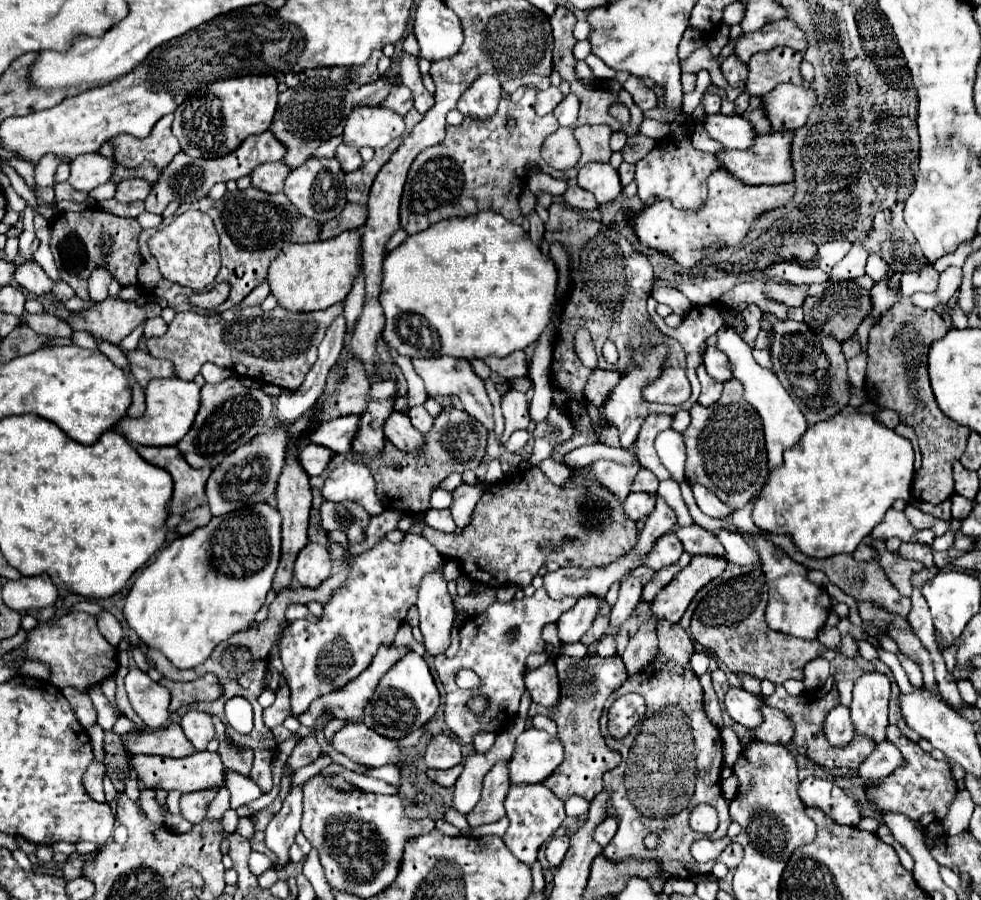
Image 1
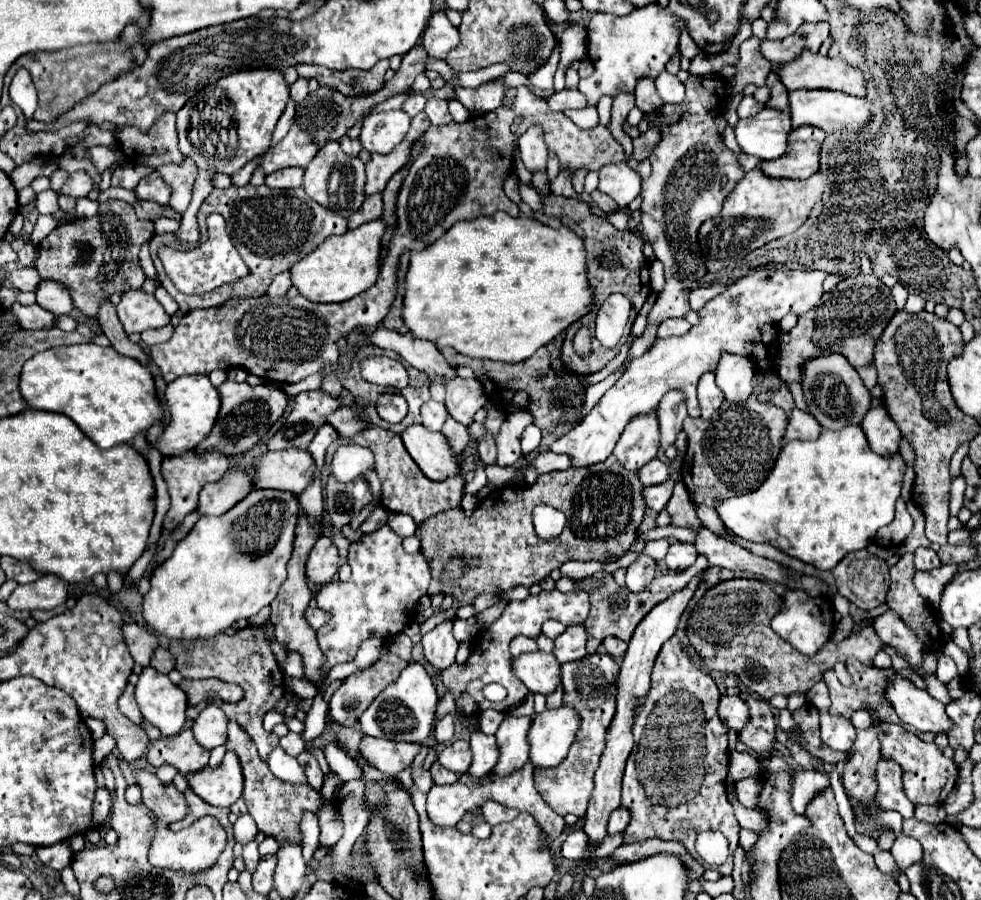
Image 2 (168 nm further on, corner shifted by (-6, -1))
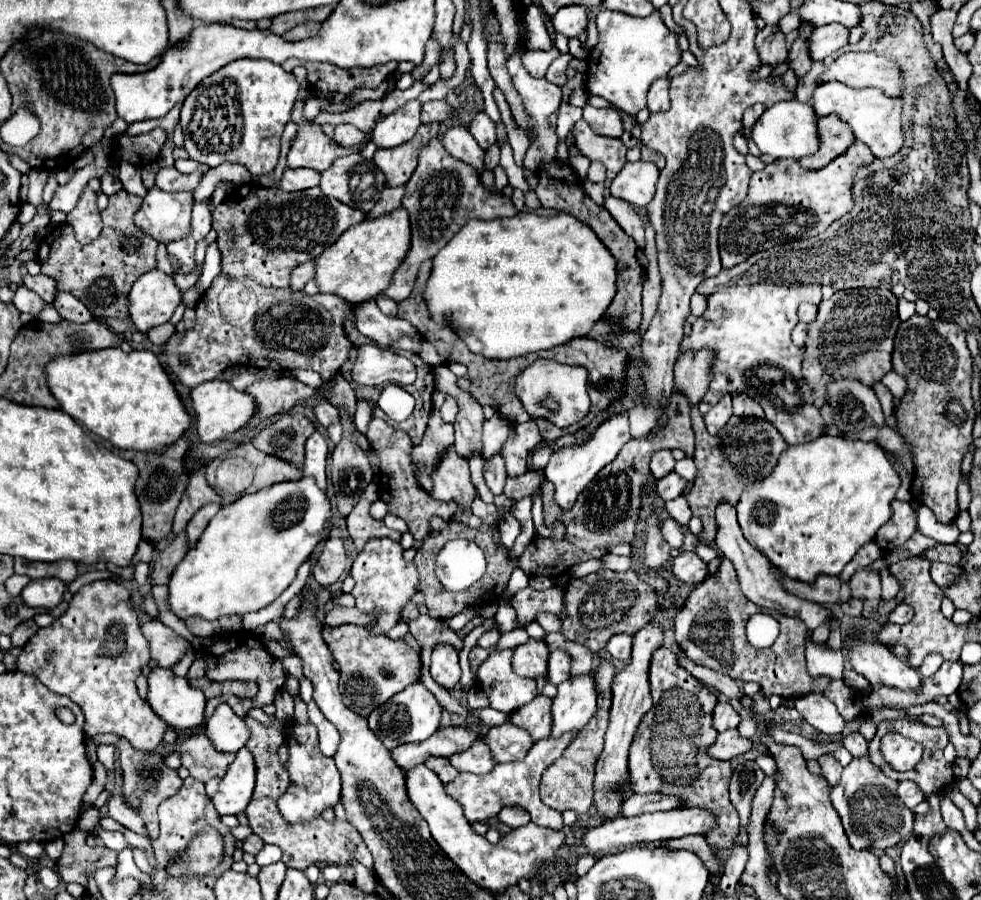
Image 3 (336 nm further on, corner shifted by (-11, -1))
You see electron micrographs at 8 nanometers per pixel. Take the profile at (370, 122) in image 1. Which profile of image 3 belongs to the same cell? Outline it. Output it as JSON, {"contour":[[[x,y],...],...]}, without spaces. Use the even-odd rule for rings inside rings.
{"contour":[[[409,100],[403,108],[377,122],[373,142],[379,148],[395,148],[409,142],[421,126],[421,106],[419,100]]]}

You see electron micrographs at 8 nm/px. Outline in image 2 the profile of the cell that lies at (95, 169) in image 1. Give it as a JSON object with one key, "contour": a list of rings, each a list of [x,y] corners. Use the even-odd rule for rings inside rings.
{"contour":[[[80,170],[80,172],[70,174],[68,182],[62,186],[62,190],[60,190],[60,192],[62,192],[62,194],[68,194],[68,196],[78,198],[78,196],[88,196],[92,188],[94,188],[94,180],[92,180],[92,176],[90,176],[88,172]]]}

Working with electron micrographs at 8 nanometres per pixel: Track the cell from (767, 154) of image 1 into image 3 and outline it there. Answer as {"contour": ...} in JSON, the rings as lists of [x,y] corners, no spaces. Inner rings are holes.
{"contour":[[[837,116],[819,118],[819,138],[819,152],[799,160],[801,166],[807,170],[819,170],[827,166],[831,160],[835,160],[835,156],[841,156],[855,142],[855,136],[853,132],[849,132],[849,126],[843,120],[837,120]]]}

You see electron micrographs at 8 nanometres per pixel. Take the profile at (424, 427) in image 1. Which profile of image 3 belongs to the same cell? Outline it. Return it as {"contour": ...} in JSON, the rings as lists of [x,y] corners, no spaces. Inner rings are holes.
{"contour":[[[451,396],[445,398],[445,404],[441,406],[441,416],[445,422],[455,422],[455,416],[459,412],[459,406],[457,406],[457,400],[453,400]]]}

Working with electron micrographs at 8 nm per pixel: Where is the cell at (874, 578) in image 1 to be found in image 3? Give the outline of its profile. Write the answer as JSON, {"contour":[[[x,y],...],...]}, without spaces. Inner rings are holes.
{"contour":[[[859,570],[853,574],[851,582],[849,582],[849,588],[851,588],[851,596],[853,598],[865,598],[867,606],[865,606],[865,618],[869,620],[875,620],[877,618],[877,604],[879,604],[879,598],[881,598],[881,578],[879,578],[879,572],[869,572],[869,570]],[[873,608],[873,616],[867,612]]]}

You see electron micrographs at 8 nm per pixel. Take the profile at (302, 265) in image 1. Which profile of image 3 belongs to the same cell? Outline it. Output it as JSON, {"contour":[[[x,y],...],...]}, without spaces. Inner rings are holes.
{"contour":[[[403,208],[393,210],[391,214],[379,216],[379,218],[365,218],[363,222],[351,226],[345,230],[335,244],[331,244],[323,254],[317,258],[317,284],[319,292],[337,294],[339,298],[345,298],[347,302],[365,302],[369,298],[379,296],[379,292],[385,292],[393,280],[393,272],[401,266],[401,260],[405,260],[405,252],[409,250],[409,214]]]}

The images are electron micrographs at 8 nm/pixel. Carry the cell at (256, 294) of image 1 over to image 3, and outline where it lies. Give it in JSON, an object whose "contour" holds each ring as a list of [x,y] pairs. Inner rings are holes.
{"contour":[[[305,262],[299,268],[295,268],[293,278],[291,278],[291,288],[293,290],[303,290],[303,286],[313,280],[315,276],[315,262]]]}

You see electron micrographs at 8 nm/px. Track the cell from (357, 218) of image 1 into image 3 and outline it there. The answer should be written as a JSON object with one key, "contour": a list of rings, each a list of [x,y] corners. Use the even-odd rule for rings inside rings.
{"contour":[[[397,186],[397,188],[385,188],[383,194],[381,194],[381,200],[375,204],[375,208],[367,214],[369,218],[373,216],[383,216],[383,214],[389,214],[391,210],[395,210],[397,206],[401,206],[401,200],[405,196],[405,186]]]}

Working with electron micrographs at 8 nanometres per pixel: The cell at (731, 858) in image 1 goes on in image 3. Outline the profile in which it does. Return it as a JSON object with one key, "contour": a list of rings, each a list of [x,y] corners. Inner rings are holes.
{"contour":[[[657,648],[657,652],[653,652],[649,666],[649,688],[653,708],[641,718],[629,750],[631,788],[639,794],[677,794],[685,800],[685,806],[701,806],[711,810],[717,818],[717,828],[707,834],[707,840],[717,854],[723,854],[735,844],[739,834],[739,814],[729,800],[731,764],[711,760],[705,754],[705,748],[717,738],[717,730],[713,728],[713,708],[717,704],[717,696],[677,666],[677,656],[673,656],[669,648]]]}

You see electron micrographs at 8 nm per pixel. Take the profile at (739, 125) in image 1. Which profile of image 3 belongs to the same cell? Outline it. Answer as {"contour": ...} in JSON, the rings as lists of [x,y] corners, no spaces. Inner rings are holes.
{"contour":[[[789,100],[789,102],[777,102],[775,106],[767,108],[763,116],[753,126],[753,140],[759,146],[763,154],[769,154],[773,158],[805,158],[819,150],[819,136],[817,136],[817,114],[813,112],[813,106]]]}

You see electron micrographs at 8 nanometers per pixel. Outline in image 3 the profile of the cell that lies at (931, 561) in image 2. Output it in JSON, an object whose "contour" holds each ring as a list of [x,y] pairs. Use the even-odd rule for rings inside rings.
{"contour":[[[933,564],[931,566],[931,578],[935,584],[939,584],[941,590],[945,590],[949,584],[953,584],[953,580],[957,580],[957,576],[961,576],[961,566],[959,564]]]}

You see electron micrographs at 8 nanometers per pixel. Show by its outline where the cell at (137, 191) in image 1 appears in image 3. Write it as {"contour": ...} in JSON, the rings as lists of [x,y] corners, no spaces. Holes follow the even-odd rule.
{"contour":[[[161,168],[157,174],[157,188],[165,192],[181,192],[181,190],[195,190],[201,182],[203,174],[201,172],[191,172],[191,174],[181,174],[177,168]]]}

